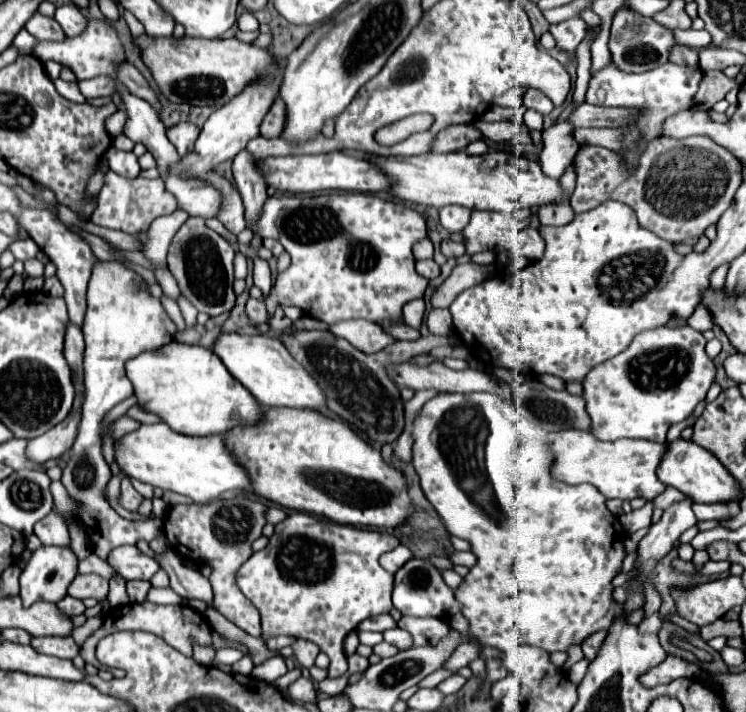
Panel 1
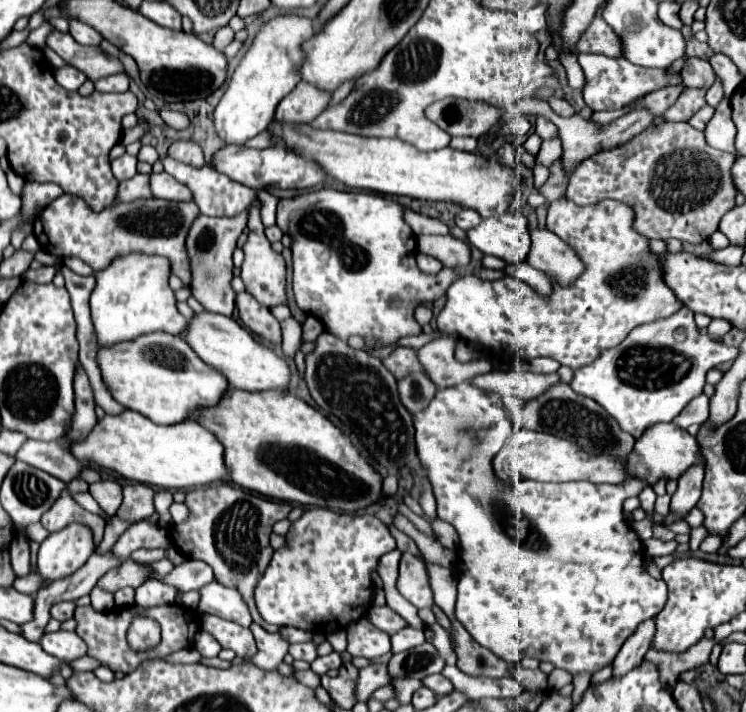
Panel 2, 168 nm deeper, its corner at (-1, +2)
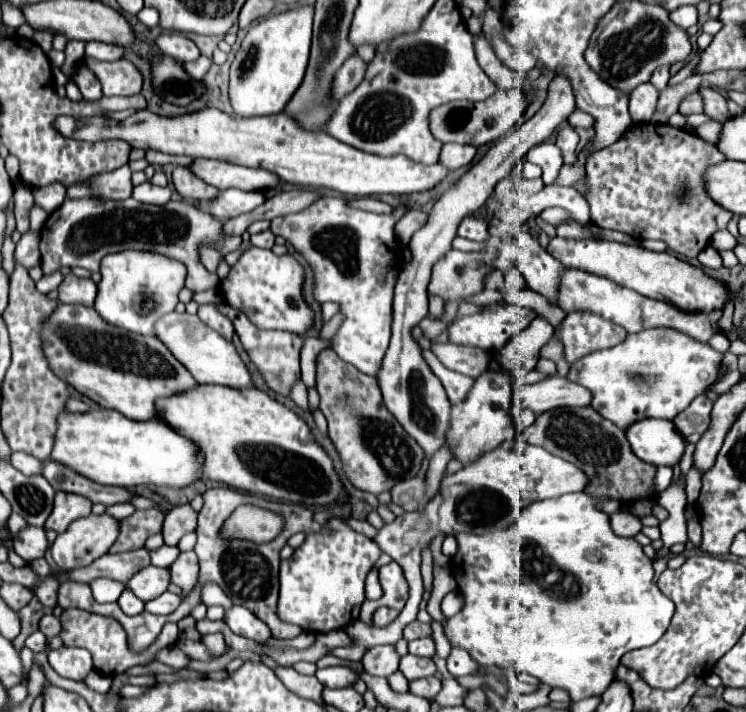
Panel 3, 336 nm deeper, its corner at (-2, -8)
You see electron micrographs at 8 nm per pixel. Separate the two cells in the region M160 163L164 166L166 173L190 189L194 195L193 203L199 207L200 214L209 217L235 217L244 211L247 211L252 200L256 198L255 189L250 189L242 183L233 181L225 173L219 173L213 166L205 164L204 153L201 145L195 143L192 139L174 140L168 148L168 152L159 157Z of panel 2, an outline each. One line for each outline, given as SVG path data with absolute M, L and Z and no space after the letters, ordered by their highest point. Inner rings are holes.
M192 139L174 140L168 148L168 155L187 165L193 165L194 168L202 168L205 165L204 153L201 145L195 143Z
M168 153L159 157L160 163L164 166L166 173L173 177L183 185L190 189L194 195L193 203L199 207L200 214L209 217L235 217L244 211L247 211L252 200L256 198L255 189L250 189L242 183L233 181L225 173L219 173L213 166L205 164L202 168L194 168L193 165L187 165L170 157Z

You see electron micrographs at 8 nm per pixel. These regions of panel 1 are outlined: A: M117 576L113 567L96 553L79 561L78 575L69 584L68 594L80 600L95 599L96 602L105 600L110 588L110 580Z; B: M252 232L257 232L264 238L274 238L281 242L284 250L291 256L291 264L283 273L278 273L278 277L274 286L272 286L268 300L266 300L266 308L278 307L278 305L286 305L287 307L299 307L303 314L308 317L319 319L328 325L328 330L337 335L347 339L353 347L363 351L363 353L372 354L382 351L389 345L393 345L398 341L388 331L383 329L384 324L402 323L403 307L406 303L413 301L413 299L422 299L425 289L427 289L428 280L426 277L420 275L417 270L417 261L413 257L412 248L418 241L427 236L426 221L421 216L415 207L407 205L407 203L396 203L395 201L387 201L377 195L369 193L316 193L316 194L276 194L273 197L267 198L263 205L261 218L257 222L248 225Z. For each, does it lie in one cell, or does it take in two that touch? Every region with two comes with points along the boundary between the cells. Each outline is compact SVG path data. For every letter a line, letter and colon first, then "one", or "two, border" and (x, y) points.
A: two, border (78, 574), (96, 573), (109, 580)
B: two, border (328, 326), (340, 320), (357, 318), (376, 322), (381, 326)

